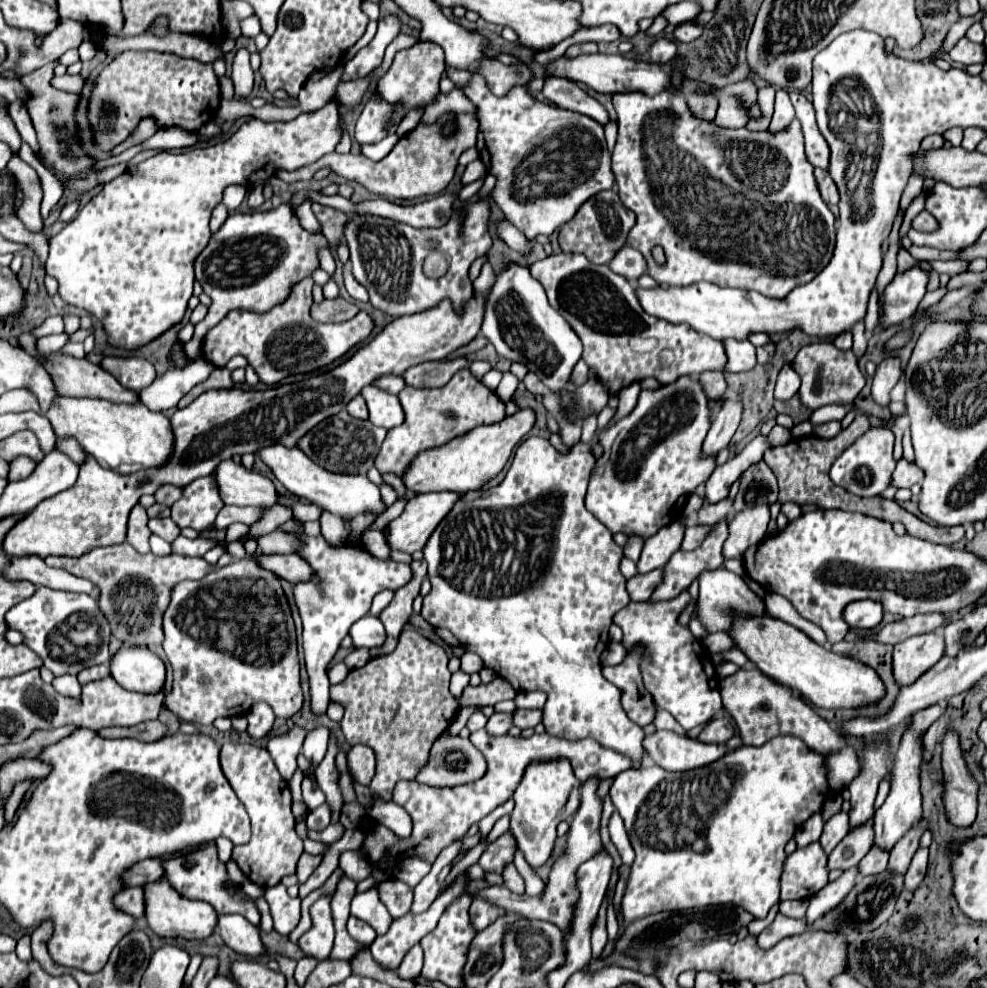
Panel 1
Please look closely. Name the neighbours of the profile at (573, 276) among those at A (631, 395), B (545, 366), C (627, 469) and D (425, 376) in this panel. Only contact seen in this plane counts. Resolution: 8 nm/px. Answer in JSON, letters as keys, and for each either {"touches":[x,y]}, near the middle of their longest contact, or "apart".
{"A":{"touches":[628,385]},"B":{"touches":[557,310]},"C":{"touches":[679,376]},"D":"apart"}

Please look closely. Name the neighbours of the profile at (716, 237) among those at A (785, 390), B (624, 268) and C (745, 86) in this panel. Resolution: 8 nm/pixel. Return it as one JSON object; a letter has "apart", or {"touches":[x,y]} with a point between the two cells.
{"A":"apart","B":{"touches":[641,253]},"C":{"touches":[728,127]}}

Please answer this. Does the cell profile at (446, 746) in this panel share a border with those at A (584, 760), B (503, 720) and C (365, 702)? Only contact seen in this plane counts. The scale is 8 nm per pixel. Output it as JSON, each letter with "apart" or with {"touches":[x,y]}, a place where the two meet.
{"A":{"touches":[462,783]},"B":"apart","C":{"touches":[429,757]}}

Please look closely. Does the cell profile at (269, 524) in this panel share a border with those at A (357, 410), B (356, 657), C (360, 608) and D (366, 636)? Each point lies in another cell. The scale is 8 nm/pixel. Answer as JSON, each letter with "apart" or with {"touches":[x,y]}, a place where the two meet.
{"A":"apart","B":"apart","C":{"touches":[284,521]},"D":"apart"}

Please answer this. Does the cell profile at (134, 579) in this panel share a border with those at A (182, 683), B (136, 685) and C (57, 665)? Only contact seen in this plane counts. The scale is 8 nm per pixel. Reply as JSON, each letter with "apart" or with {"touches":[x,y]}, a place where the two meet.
{"A":{"touches":[170,597]},"B":{"touches":[135,644]},"C":{"touches":[104,615]}}

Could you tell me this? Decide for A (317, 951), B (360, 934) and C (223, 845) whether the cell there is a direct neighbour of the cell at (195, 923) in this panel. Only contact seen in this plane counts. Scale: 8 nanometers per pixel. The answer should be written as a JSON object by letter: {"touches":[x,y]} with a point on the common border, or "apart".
{"A":"apart","B":"apart","C":"apart"}

